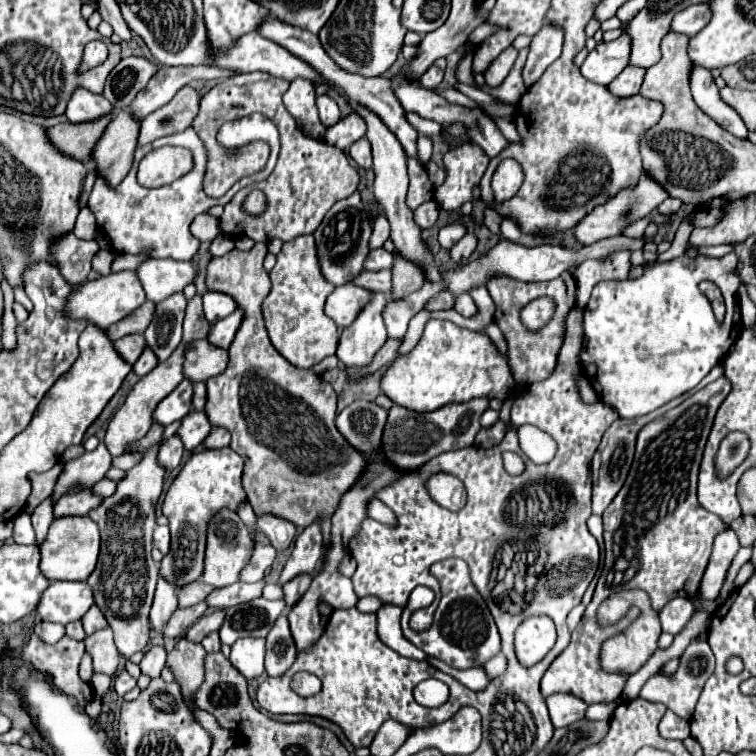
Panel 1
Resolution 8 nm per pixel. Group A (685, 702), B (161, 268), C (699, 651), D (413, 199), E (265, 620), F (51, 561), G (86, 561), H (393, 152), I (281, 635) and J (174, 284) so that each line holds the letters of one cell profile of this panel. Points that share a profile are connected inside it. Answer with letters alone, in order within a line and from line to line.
A C
B J
D
E
F G
H
I

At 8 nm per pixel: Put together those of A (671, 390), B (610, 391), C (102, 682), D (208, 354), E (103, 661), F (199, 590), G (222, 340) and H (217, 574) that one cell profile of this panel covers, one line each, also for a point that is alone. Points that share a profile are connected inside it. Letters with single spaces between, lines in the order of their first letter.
A B
C
D
E
F
G
H

